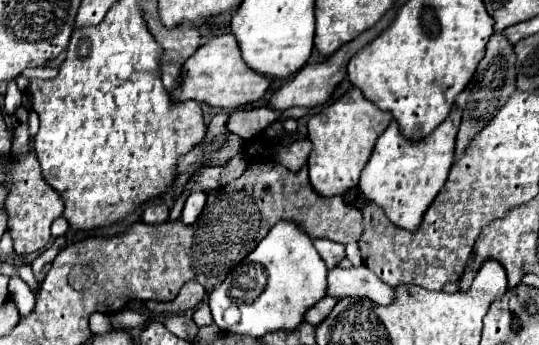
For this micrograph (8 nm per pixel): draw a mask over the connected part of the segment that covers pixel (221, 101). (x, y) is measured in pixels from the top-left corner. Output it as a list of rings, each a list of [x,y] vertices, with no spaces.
[[[230,32],[214,36],[204,46],[200,46],[196,54],[192,54],[182,64],[182,72],[184,76],[180,76],[180,88],[176,92],[170,92],[172,102],[196,100],[214,108],[240,108],[244,104],[258,102],[272,84],[272,80],[252,72],[244,64],[236,38]]]

